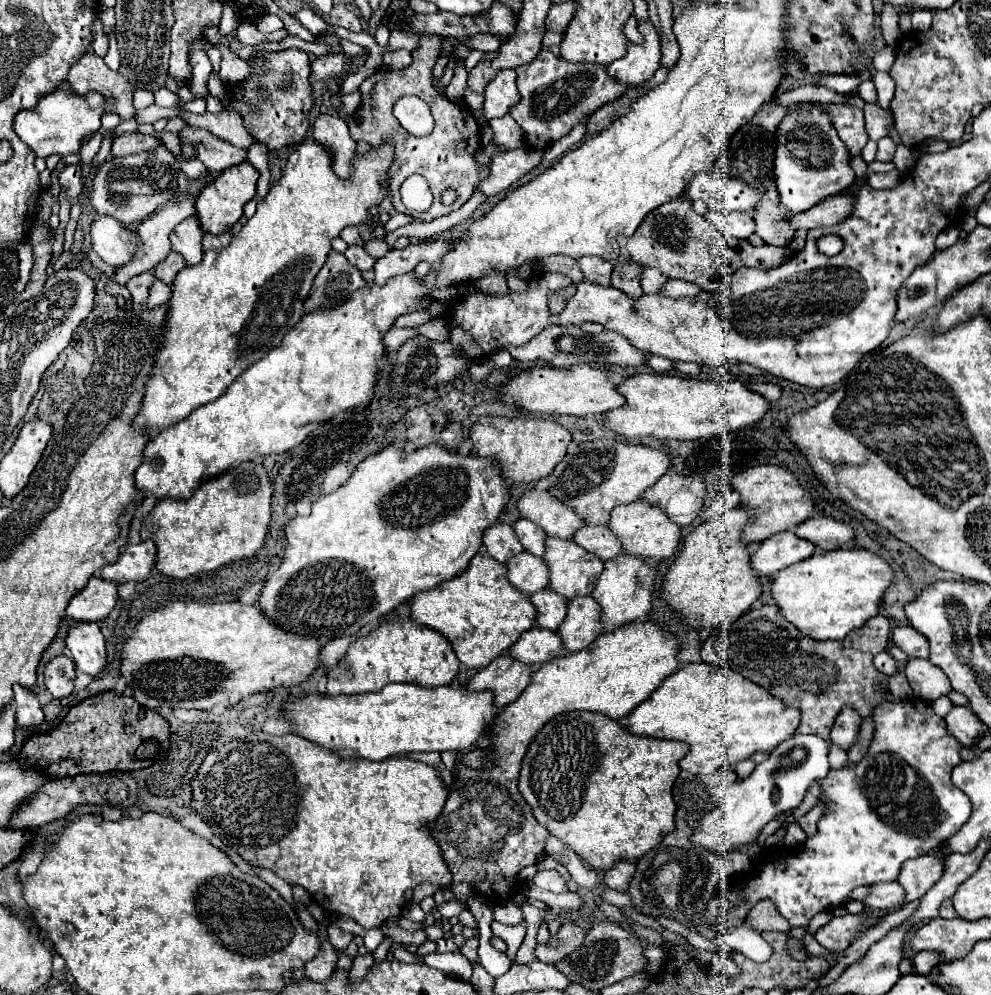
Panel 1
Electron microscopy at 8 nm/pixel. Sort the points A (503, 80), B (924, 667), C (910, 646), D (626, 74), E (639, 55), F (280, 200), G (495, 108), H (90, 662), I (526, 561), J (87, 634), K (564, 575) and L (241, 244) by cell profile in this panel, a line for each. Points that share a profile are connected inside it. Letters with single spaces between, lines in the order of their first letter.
A G
B
C
D E
F L
H J
I
K

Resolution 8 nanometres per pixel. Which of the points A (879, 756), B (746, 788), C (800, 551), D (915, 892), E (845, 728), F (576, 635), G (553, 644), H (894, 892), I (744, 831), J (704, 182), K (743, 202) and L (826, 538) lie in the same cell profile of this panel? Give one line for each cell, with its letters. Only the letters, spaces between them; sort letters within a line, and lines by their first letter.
A
B I
C
D
E
F
G
H
J K
L

